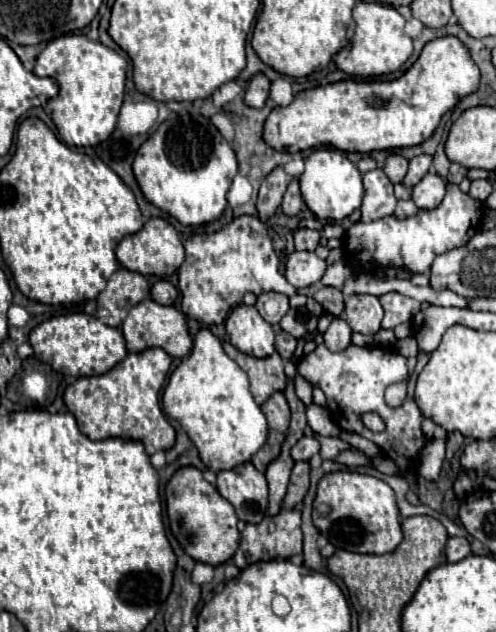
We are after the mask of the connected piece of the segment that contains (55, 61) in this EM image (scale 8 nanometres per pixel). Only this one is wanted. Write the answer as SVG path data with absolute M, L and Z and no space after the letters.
M67 34L47 44L37 56L33 72L59 82L59 94L47 102L45 112L57 126L61 140L67 146L95 146L111 136L117 126L117 114L123 104L127 60L115 50L93 42L87 36Z

